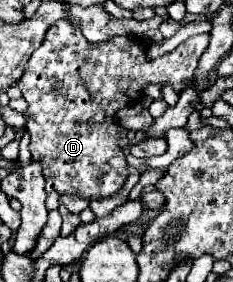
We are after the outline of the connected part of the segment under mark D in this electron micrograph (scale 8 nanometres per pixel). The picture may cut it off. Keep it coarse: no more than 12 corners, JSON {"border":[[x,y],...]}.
{"border":[[56,21],[16,83],[46,193],[124,185],[114,115],[176,93],[210,35],[148,61]]}

